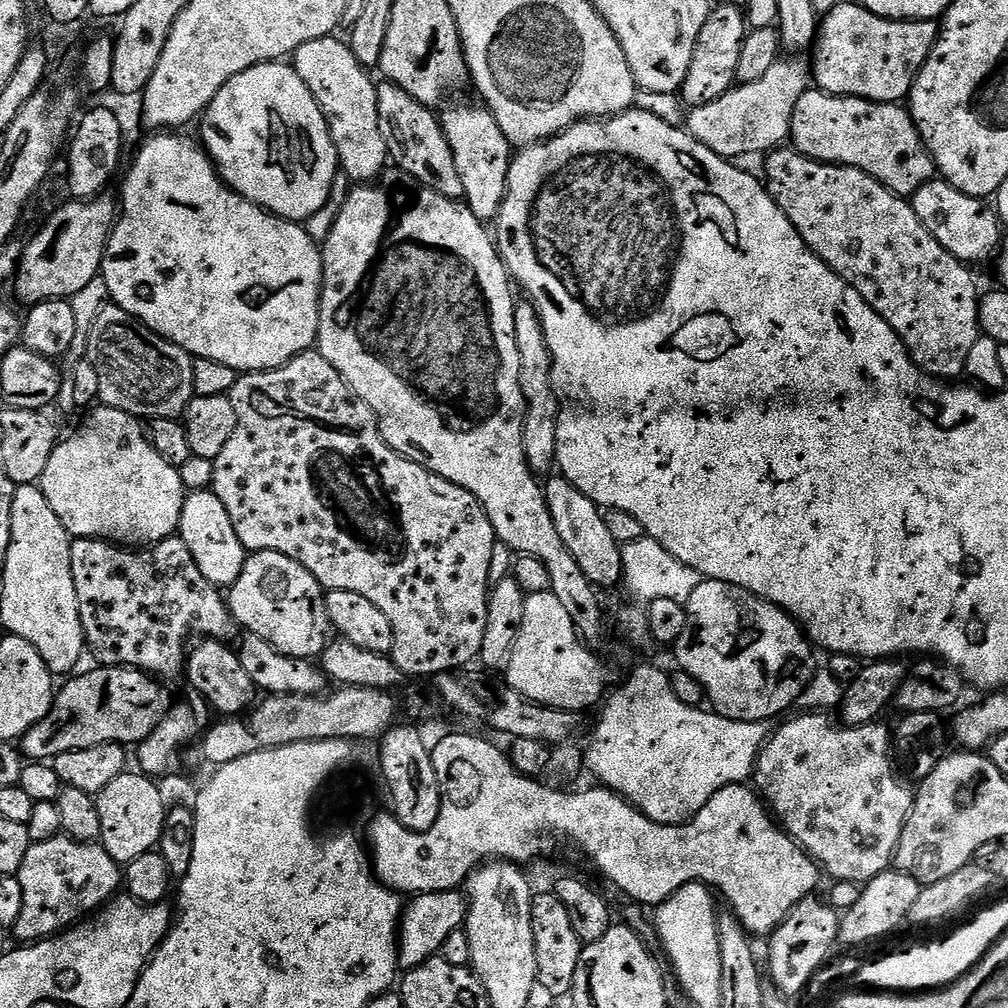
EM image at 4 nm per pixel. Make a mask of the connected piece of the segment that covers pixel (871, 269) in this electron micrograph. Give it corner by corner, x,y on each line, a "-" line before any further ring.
785,150
773,151
771,155
767,157
767,160
769,160
766,190
772,195
772,201
786,214
786,218
790,218
790,222
796,227
798,234
806,242
808,249
818,258
825,260
854,290
858,290
860,297
898,333
900,341
908,348
908,354
911,356
914,363
919,364
929,376
935,376
937,378
956,378
952,376
961,375
963,377
968,366
970,350
973,348
974,342
978,342
978,338
982,334
980,331
980,301
982,296
981,293
976,293
976,280
968,273
971,272
969,265
951,256
951,254
929,234
926,230
926,226
922,226
918,214
914,214
911,203
909,203
905,197
898,196
895,192
890,191
889,188
885,188
884,185
878,183
874,177
867,176
866,173
857,168
847,168
845,164
823,164
821,160
812,160
810,157
804,156
798,151
784,151

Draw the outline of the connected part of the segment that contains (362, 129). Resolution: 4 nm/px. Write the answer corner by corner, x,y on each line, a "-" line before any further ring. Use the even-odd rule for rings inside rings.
330,35
306,42
294,53
294,67
330,121
343,175
357,176
360,182
372,182
390,160
386,138
380,129
378,84
372,81
373,73
354,58
351,47
336,39

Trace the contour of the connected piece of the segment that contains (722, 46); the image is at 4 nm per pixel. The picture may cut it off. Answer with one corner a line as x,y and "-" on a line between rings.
717,3
702,28
699,42
696,44
694,58
690,62
690,70
686,70
686,82
682,89
682,97
689,109
709,104
730,89
737,87
738,62
742,59
742,48
750,31
748,18
743,7
736,4

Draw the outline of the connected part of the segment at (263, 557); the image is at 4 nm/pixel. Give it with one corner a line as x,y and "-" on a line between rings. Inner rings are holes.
254,552
245,559
244,569
227,593
226,599
241,629
261,636
283,656
299,660
318,658
333,635
328,617
325,589
294,558
281,552

